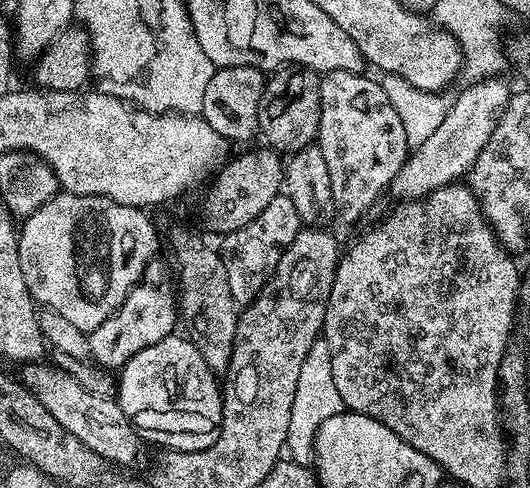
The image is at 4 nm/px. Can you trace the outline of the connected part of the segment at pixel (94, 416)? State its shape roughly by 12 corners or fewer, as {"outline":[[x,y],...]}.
{"outline":[[46,362],[22,385],[88,450],[114,466],[138,456],[140,432],[117,399],[84,390]]}

